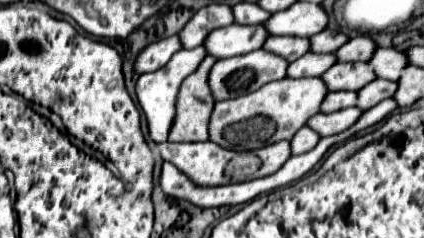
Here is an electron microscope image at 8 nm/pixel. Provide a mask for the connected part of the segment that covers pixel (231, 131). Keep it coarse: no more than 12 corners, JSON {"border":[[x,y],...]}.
{"border":[[321,78],[217,102],[211,142],[257,150],[321,112]]}

